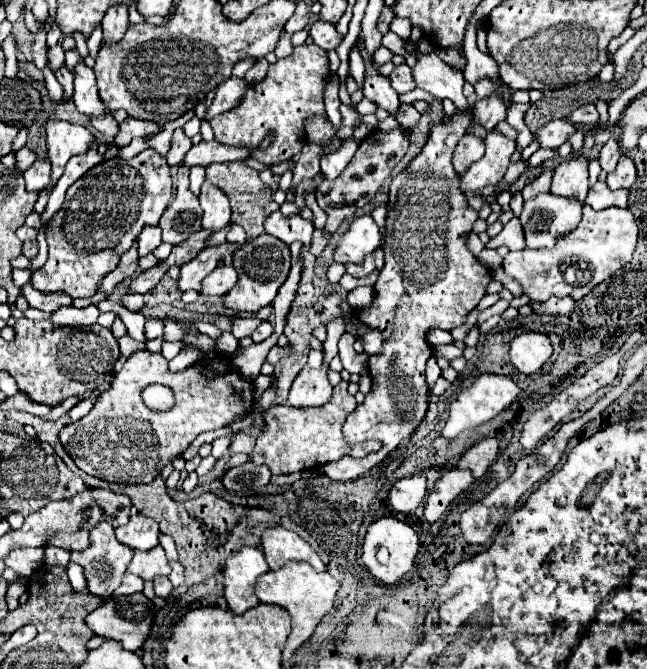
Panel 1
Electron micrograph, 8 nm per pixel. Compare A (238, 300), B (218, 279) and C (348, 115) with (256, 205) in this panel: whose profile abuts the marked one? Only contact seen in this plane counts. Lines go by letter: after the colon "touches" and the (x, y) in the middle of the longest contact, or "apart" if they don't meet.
A: touches (255, 237)
B: apart
C: apart

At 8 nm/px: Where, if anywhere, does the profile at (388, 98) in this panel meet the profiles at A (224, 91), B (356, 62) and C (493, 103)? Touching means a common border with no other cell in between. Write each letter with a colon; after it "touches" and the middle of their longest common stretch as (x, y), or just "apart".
A: apart
B: touches (363, 64)
C: apart

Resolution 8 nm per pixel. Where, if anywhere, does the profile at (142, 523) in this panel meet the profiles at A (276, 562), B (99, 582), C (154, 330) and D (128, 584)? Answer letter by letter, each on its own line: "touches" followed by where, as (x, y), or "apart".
A: apart
B: touches (120, 541)
C: apart
D: apart

